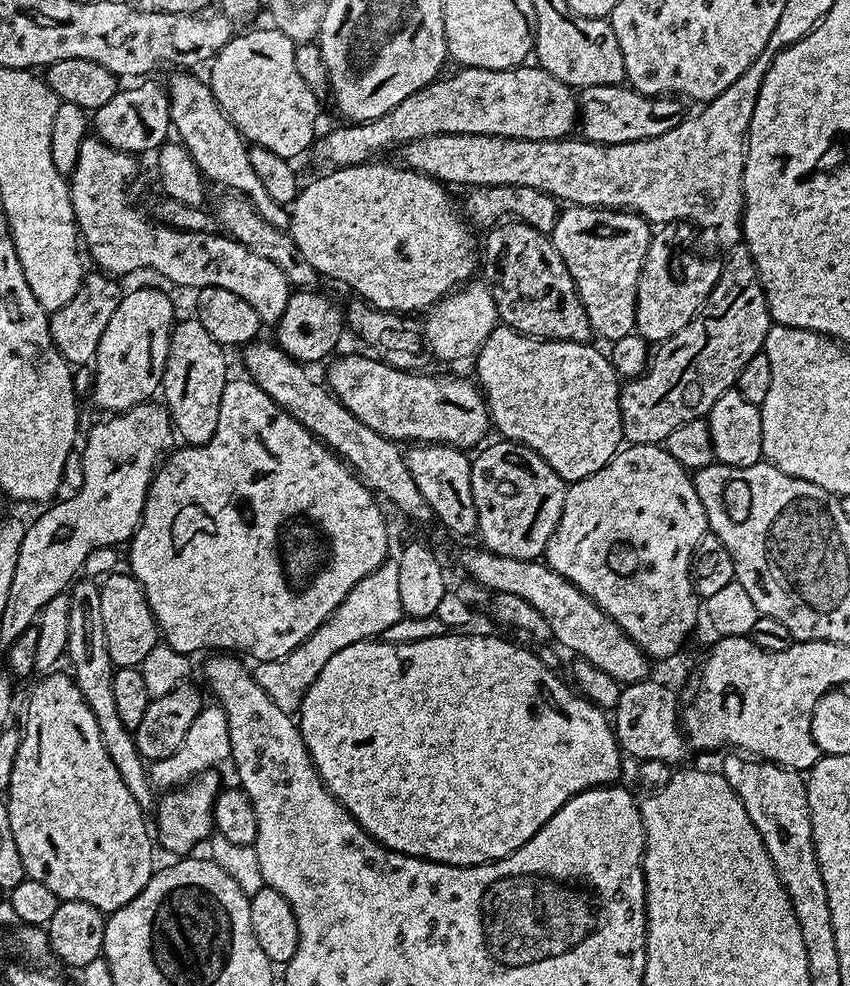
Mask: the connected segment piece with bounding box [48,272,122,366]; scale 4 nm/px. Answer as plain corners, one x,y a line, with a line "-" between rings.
101,272
93,273
85,277
74,298
49,317
52,341
63,354
64,360
73,366
86,363
89,365
95,359
102,333
106,330
122,295
122,288
119,288
119,283
113,277

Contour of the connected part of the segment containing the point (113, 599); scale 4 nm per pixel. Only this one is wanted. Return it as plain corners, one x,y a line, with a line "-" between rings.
127,571
112,572
98,584
102,598
102,630
106,630
106,650
110,650
110,658
116,668
139,668
140,663
154,650
161,639
160,628
156,624
154,614
150,610
150,602
142,590
142,586

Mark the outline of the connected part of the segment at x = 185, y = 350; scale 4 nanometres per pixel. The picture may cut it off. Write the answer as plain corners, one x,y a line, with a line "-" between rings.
195,318
182,320
172,330
162,400
168,415
172,417
172,427
177,437
185,445
191,446
205,444
214,438
214,430
218,430
218,406
222,402
222,390
230,379
230,373
228,360
224,357
225,349
217,340
210,338
210,334
206,334
206,326

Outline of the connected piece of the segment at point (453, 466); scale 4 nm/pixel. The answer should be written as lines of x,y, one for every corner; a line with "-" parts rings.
423,442
409,447
406,452
410,474
414,474
414,482
418,482
418,490
422,490
422,498
426,498
431,506
433,517
437,521
441,520
456,536
468,536
476,532
474,494
470,486
472,460
464,456
467,455
461,449
450,444

